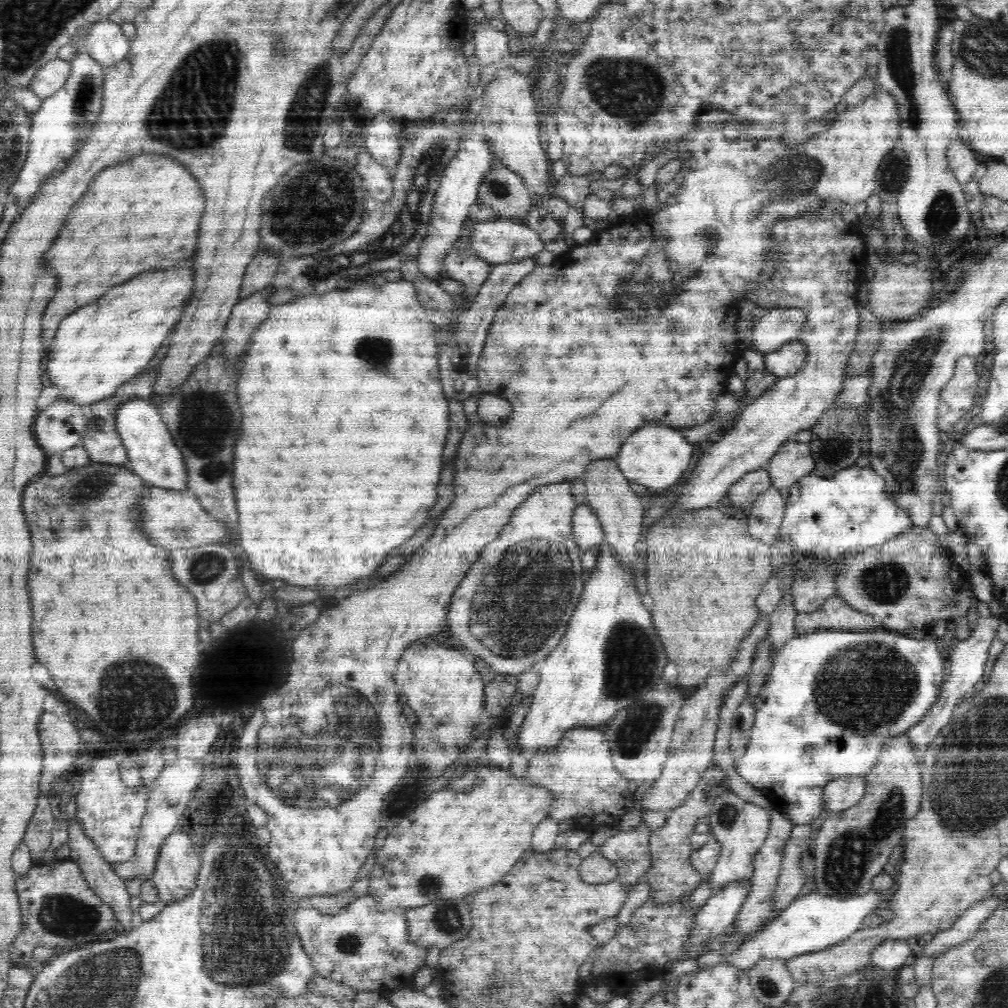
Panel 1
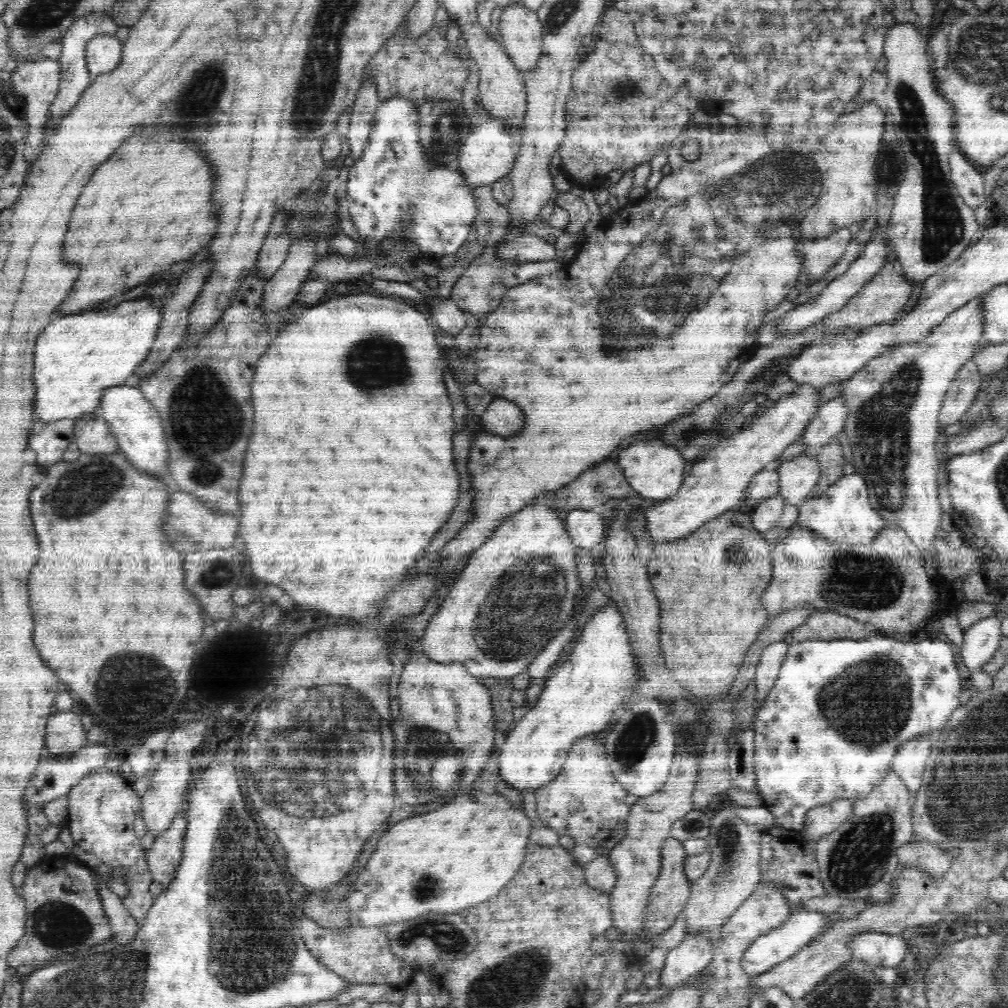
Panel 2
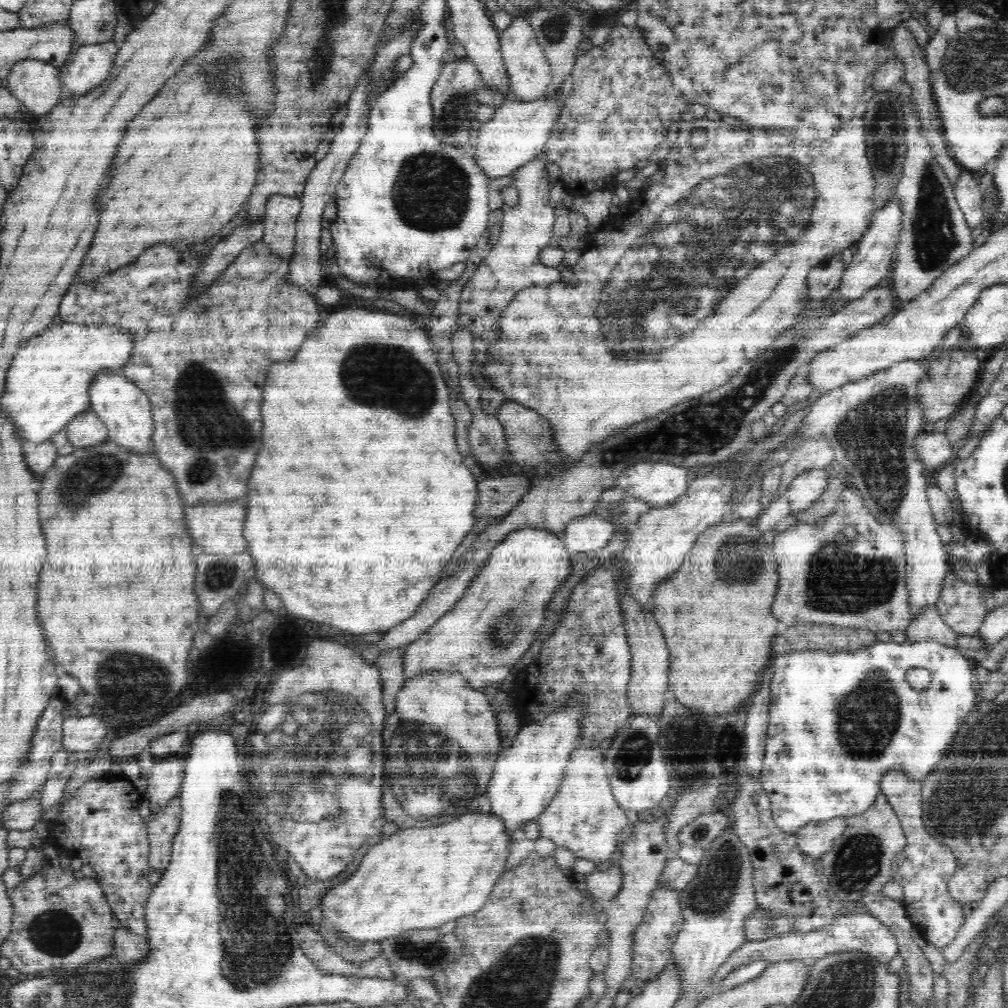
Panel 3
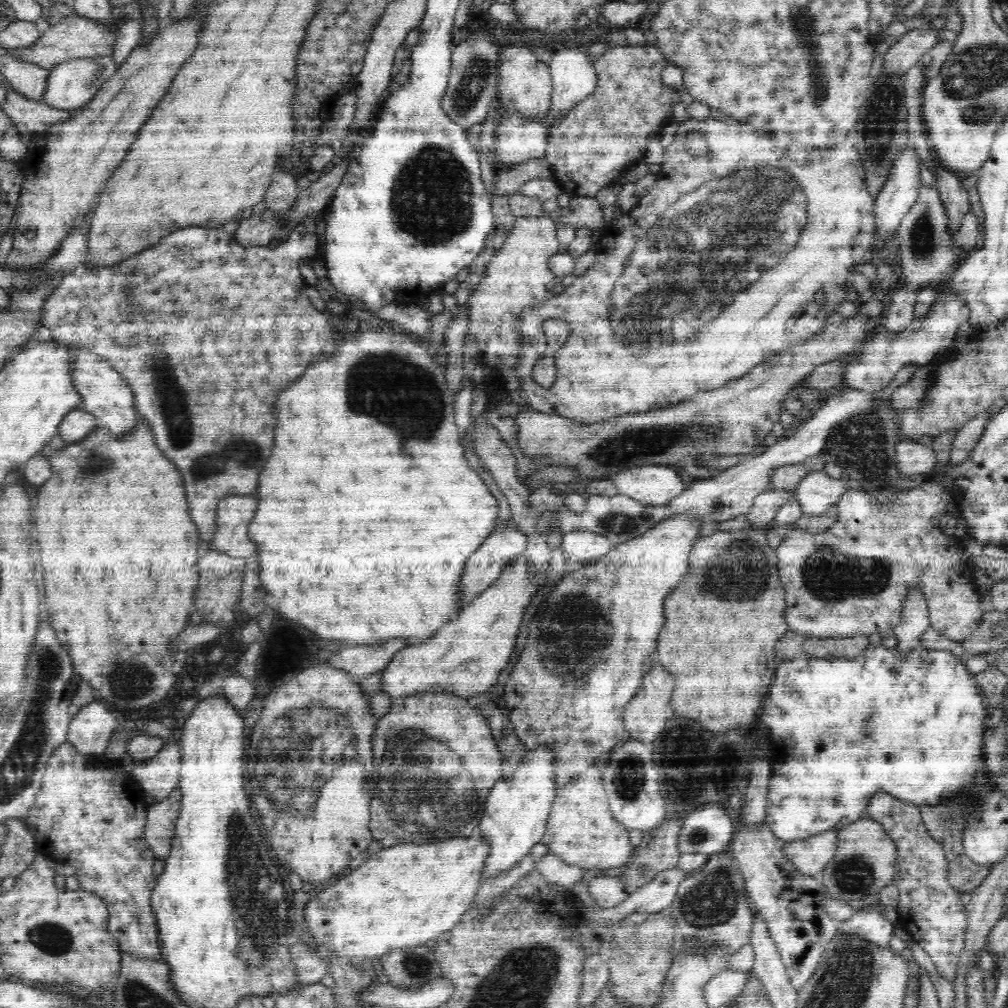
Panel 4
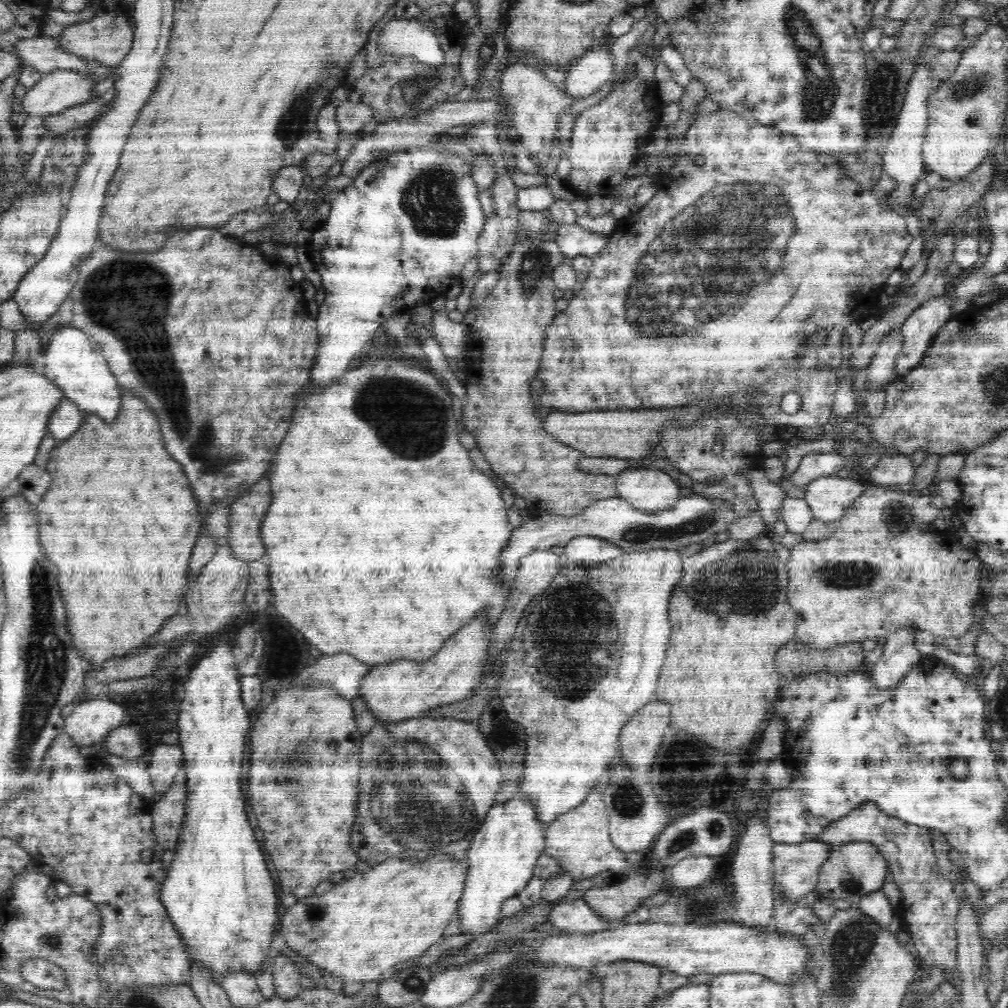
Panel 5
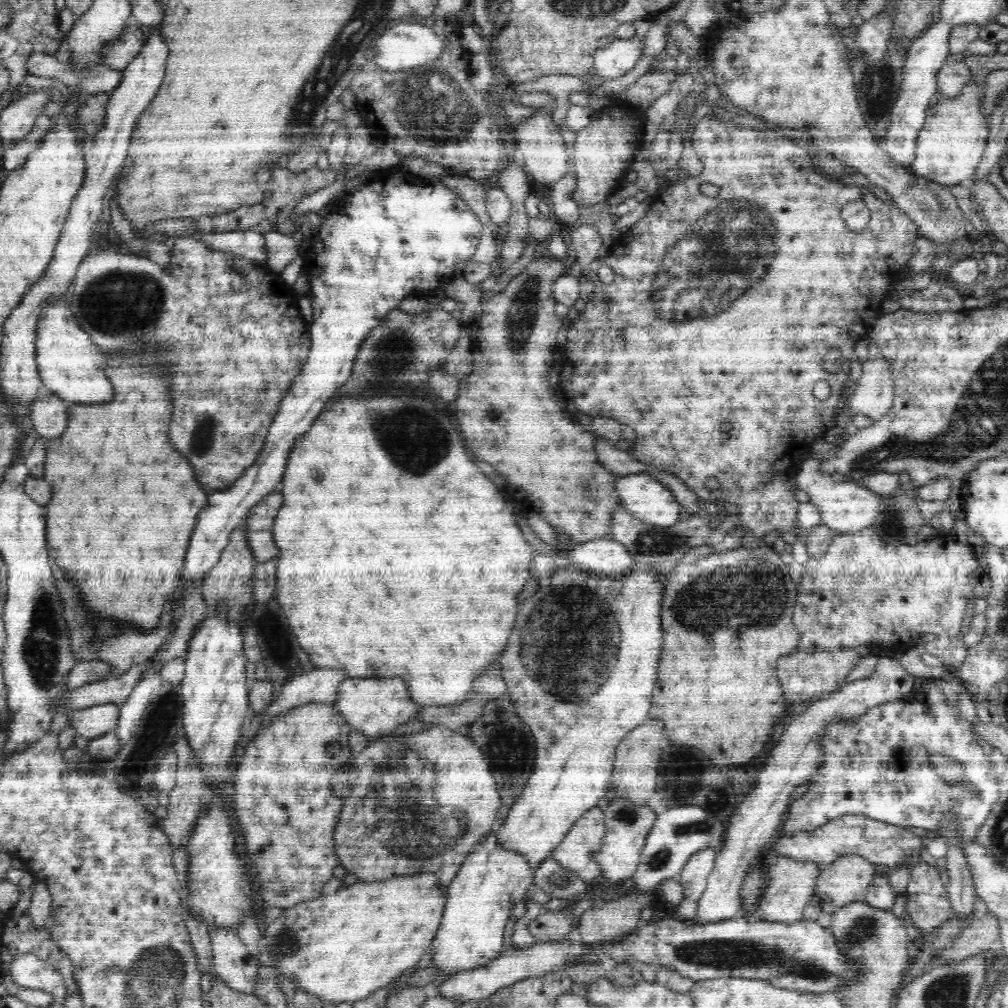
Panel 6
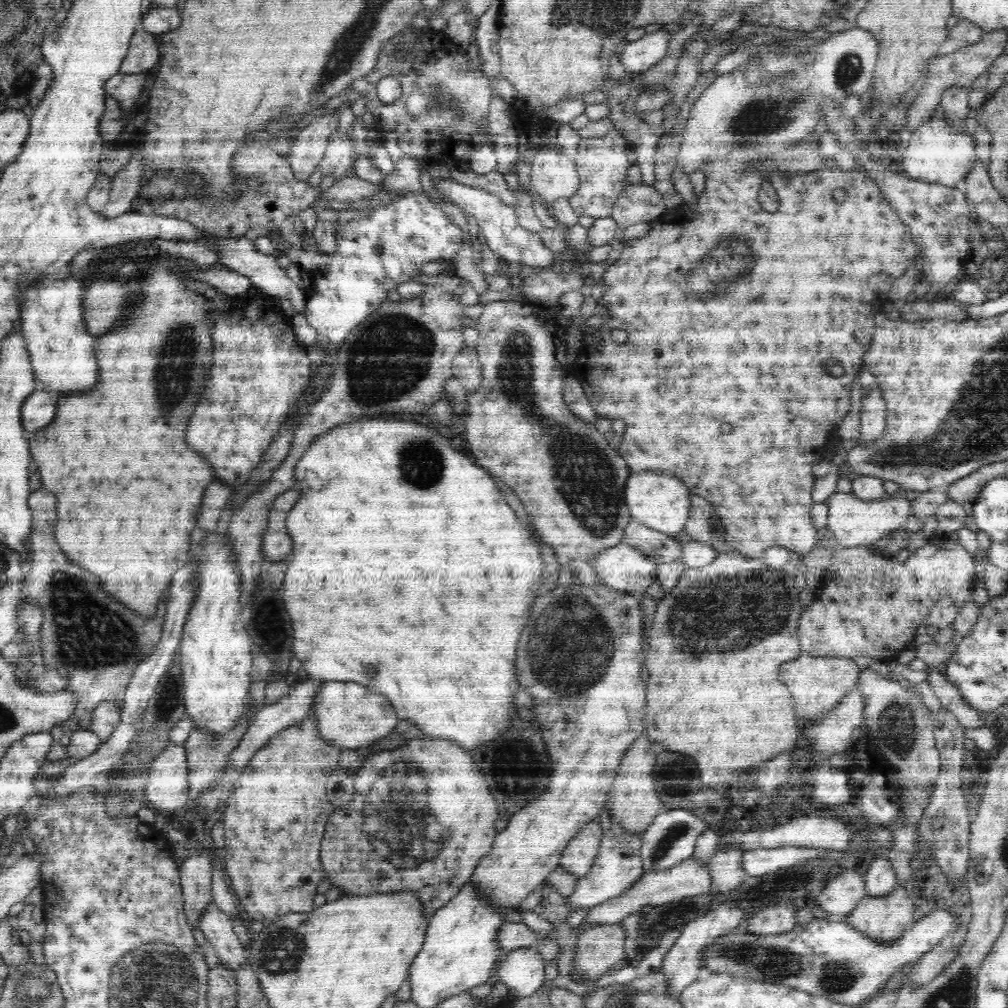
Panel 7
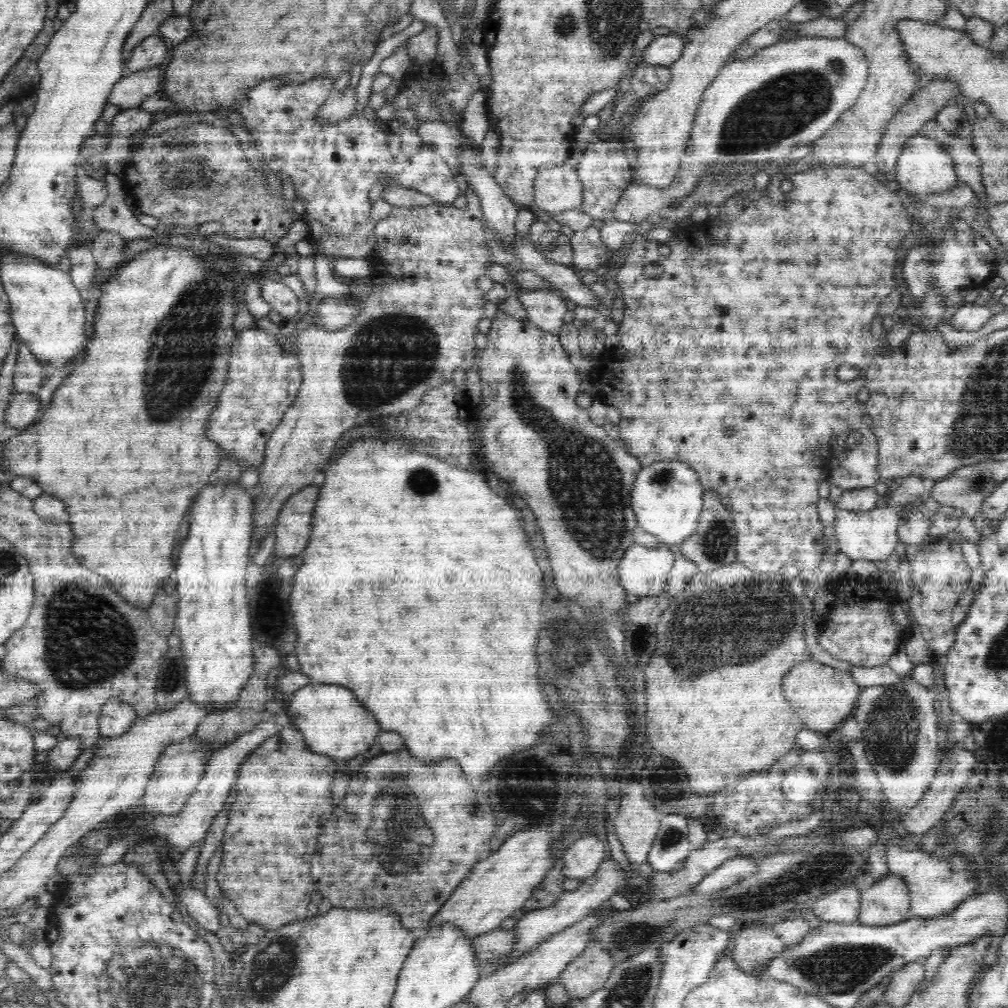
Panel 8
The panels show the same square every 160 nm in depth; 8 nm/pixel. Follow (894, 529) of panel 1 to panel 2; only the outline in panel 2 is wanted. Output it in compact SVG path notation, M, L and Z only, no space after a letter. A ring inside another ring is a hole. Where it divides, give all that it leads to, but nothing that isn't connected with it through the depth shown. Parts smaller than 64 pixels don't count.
M844 472L822 496L811 495L804 500L804 504L798 506L798 510L799 518L794 526L808 529L832 543L870 544L888 523L873 509L868 498L865 478L856 472Z

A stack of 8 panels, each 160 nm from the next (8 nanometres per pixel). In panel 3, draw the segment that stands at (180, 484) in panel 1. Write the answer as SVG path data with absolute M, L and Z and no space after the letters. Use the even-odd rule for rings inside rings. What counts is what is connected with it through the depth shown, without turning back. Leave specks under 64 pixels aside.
M101 372L90 383L89 397L89 410L94 411L108 427L108 440L127 452L152 454L151 436L154 425L151 404L141 388L118 372Z

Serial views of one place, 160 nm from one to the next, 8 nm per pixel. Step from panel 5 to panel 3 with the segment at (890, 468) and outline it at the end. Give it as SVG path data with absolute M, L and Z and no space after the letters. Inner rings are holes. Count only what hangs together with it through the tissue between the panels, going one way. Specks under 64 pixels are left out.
M928 431L915 438L916 457L926 469L941 469L956 455L957 445L950 445L943 432Z

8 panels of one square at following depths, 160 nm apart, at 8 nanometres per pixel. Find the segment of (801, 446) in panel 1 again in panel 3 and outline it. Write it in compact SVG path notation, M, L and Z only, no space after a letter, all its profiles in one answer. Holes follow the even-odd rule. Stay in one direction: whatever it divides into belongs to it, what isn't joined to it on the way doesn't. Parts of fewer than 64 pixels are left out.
M812 468L812 470L798 474L783 495L790 501L791 512L797 514L810 508L828 488L829 476L830 473L826 469L820 468Z

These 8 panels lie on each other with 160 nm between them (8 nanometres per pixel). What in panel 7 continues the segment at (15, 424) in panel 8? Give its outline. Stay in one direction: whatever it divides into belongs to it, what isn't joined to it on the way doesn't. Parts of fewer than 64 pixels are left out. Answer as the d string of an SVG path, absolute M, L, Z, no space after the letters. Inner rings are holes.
M39 388L24 400L21 408L21 421L23 428L23 436L31 439L35 433L42 430L44 426L48 426L54 416L56 416L56 406L58 402L54 402L57 397L52 398L48 395L48 391Z

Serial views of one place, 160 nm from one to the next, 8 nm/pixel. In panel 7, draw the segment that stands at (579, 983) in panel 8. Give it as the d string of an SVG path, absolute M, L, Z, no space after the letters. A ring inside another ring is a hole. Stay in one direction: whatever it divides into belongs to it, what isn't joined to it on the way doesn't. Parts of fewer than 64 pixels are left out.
M620 922L588 926L578 933L573 972L582 980L597 981L614 964L626 960L625 929Z

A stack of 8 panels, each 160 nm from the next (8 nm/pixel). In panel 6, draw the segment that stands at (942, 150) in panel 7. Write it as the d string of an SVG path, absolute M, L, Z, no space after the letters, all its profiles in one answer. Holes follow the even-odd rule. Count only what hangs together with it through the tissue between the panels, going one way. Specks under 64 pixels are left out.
M971 76L964 84L960 96L956 98L941 97L936 105L930 105L924 126L918 131L916 156L911 162L913 173L935 184L946 187L969 183L973 180L986 148L989 128L984 112L979 109L985 95Z

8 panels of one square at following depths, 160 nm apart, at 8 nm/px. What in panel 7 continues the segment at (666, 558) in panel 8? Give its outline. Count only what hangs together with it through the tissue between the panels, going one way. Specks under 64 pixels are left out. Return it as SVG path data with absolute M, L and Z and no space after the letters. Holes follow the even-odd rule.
M624 544L602 550L592 557L594 568L602 584L639 596L654 582L657 572L656 562L644 556L638 548Z

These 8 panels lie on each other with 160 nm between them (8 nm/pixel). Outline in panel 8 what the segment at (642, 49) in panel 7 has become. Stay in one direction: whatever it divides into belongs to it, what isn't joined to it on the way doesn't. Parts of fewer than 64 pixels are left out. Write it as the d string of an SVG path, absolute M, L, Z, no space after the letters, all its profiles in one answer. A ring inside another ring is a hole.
M676 34L656 37L644 51L636 52L634 64L670 66L682 56L687 41L685 37Z

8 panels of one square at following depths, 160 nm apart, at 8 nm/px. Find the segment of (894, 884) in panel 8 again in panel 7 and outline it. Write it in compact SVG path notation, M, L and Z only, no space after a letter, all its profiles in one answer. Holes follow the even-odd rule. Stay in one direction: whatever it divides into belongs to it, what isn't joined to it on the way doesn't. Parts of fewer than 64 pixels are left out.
M897 884L895 889L886 896L866 895L856 905L856 908L844 918L844 922L854 927L858 932L885 944L892 944L900 940L901 936L909 931L915 923L914 902L908 895L906 887Z

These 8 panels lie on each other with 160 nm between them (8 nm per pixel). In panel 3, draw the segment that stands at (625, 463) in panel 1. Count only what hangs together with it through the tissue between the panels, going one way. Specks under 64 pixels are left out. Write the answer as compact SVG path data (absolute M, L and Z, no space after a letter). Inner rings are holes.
M641 461L624 470L616 487L645 500L648 507L665 507L676 502L689 485L689 469L666 462Z

